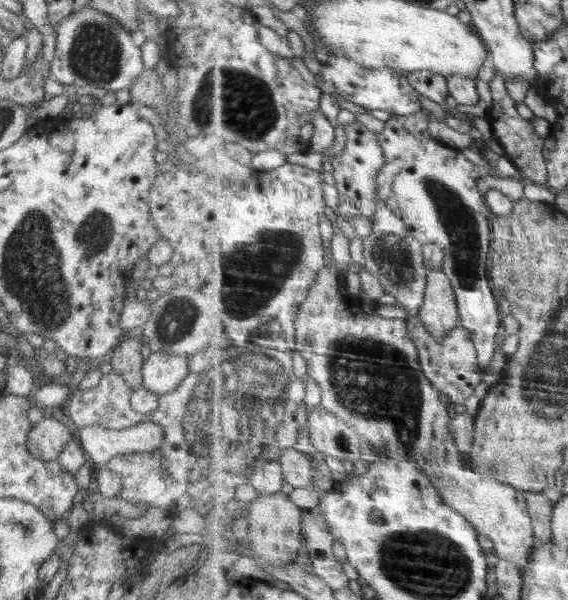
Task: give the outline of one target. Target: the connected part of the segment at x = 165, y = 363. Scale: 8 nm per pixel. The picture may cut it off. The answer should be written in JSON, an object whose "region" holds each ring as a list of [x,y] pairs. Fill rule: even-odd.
{"region":[[[152,352],[143,364],[143,387],[159,396],[174,390],[192,370],[190,357]]]}

